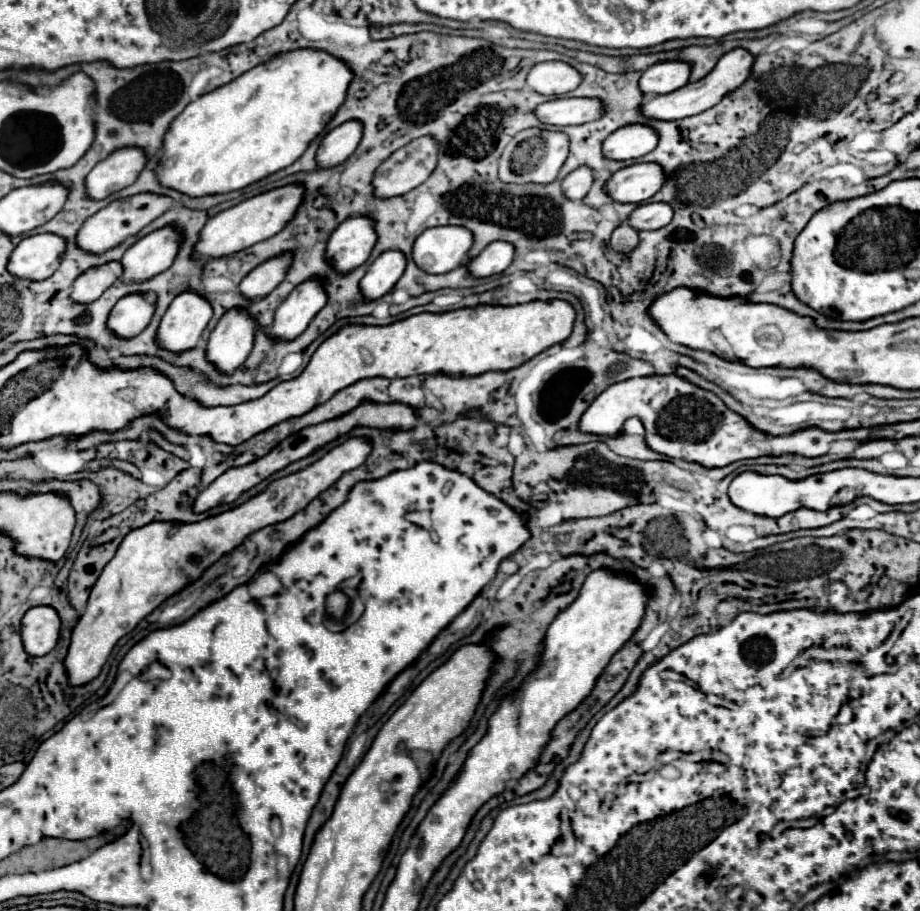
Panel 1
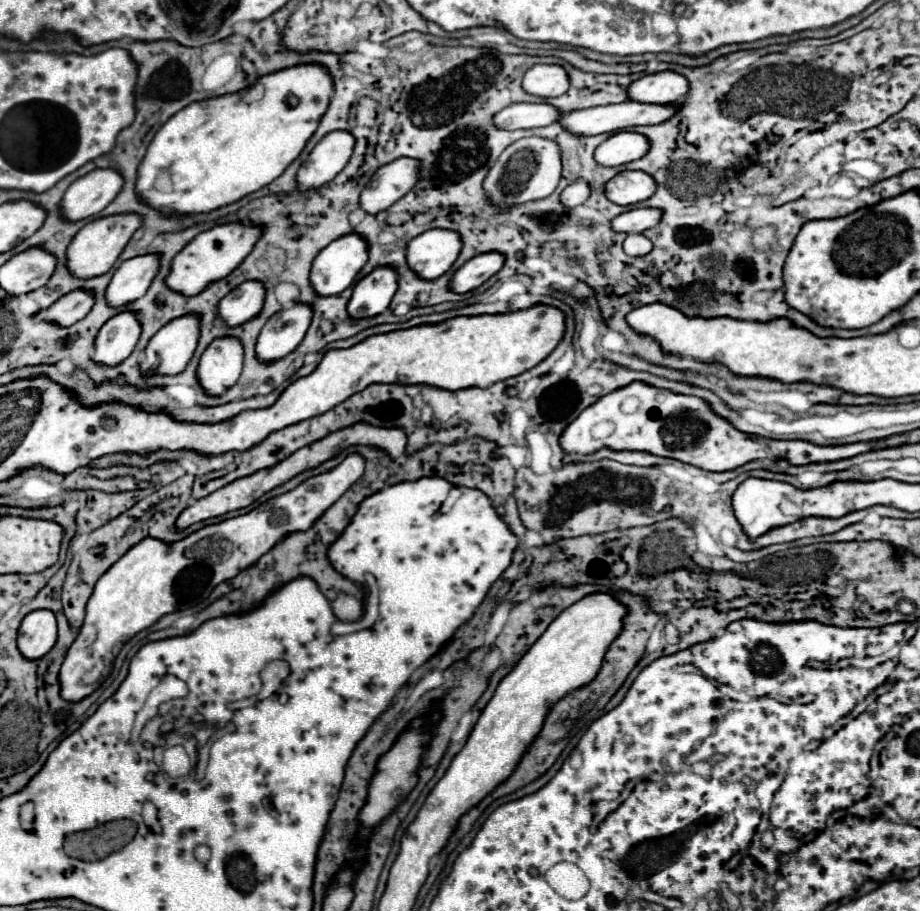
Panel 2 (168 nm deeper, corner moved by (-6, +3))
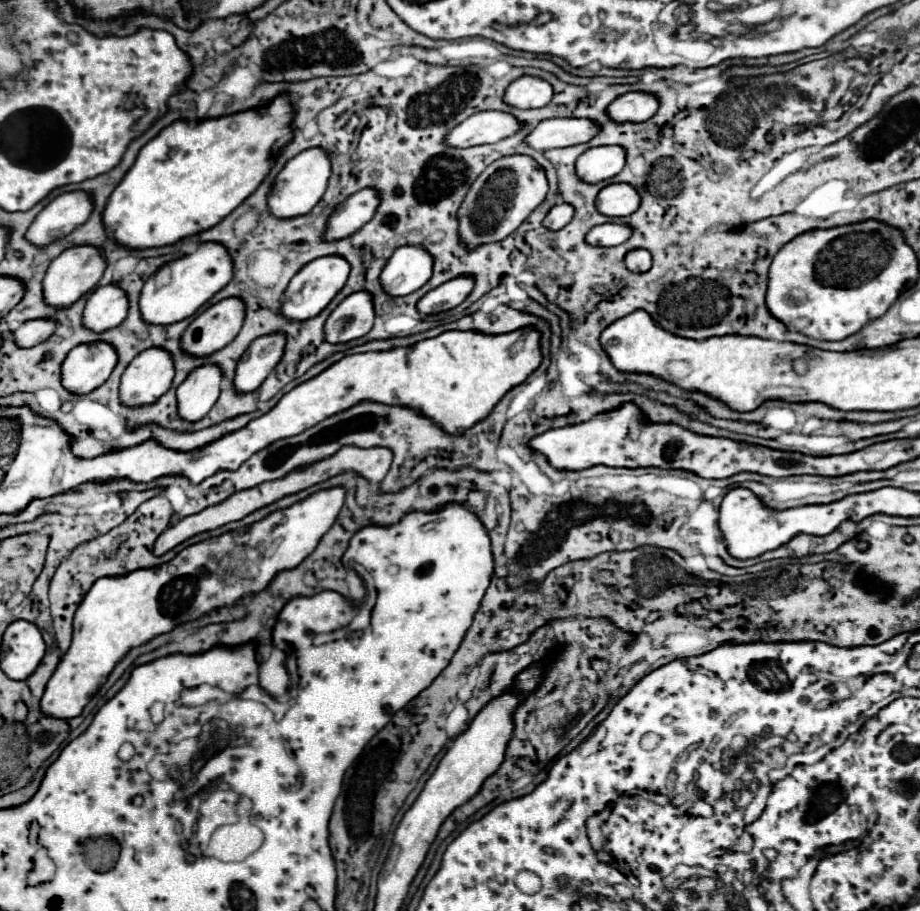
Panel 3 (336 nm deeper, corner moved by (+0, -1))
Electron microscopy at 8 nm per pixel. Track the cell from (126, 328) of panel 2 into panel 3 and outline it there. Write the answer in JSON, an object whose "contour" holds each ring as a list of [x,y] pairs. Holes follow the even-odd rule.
{"contour":[[[108,343],[78,345],[62,363],[62,385],[74,395],[88,395],[110,377],[116,361],[116,351]]]}

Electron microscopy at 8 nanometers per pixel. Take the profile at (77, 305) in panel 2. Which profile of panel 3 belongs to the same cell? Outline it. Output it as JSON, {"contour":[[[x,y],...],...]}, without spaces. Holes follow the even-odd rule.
{"contour":[[[34,319],[34,321],[26,321],[22,323],[16,331],[14,331],[14,343],[18,343],[18,347],[34,347],[42,341],[46,341],[56,329],[54,321],[44,321],[44,319]]]}

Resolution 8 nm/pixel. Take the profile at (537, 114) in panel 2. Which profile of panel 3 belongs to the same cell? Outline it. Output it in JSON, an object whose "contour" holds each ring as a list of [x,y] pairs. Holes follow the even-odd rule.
{"contour":[[[482,111],[460,125],[456,125],[448,135],[446,135],[446,145],[448,147],[474,147],[474,145],[484,145],[484,143],[496,143],[504,137],[510,137],[520,131],[520,123],[514,115],[502,113],[502,111]]]}

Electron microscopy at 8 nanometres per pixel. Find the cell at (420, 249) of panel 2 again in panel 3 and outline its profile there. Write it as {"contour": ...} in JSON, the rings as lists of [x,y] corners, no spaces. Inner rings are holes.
{"contour":[[[398,247],[382,269],[380,283],[390,297],[402,297],[420,289],[432,277],[432,255],[420,247]]]}

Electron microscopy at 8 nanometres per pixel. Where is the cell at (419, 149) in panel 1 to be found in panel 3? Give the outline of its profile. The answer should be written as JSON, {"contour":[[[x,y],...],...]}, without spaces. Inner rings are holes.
{"contour":[[[362,189],[354,193],[334,209],[322,237],[326,241],[338,241],[354,235],[354,231],[358,231],[372,219],[374,211],[378,209],[378,203],[380,199],[374,189]]]}

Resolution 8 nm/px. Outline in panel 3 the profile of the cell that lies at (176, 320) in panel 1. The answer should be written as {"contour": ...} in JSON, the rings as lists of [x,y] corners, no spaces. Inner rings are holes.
{"contour":[[[146,349],[126,367],[120,381],[120,403],[144,407],[156,403],[172,385],[174,365],[164,349]]]}

